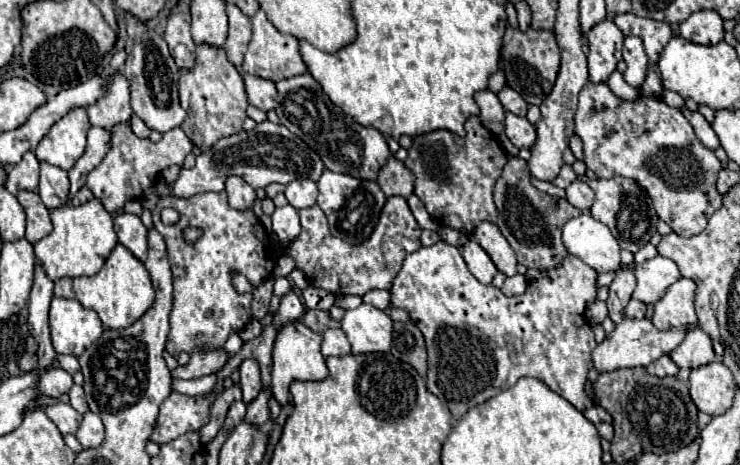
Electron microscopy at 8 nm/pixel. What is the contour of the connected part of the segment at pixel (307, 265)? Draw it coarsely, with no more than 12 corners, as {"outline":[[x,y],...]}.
{"outline":[[387,198],[371,236],[333,236],[319,206],[281,256],[335,296],[389,290],[421,228]]}

